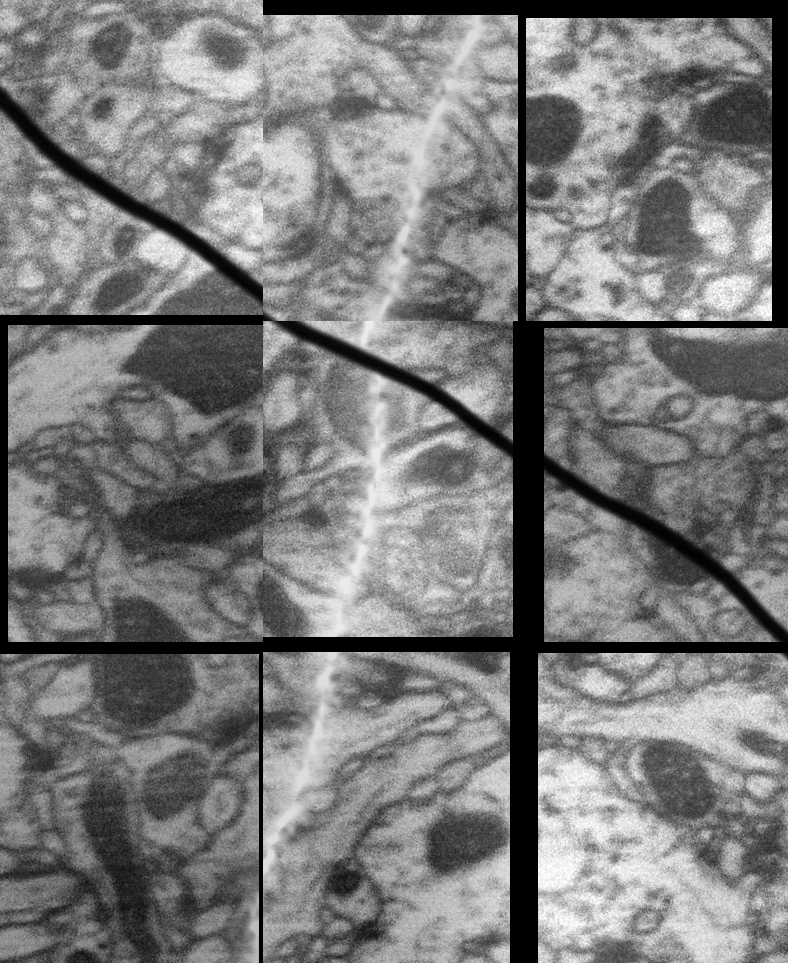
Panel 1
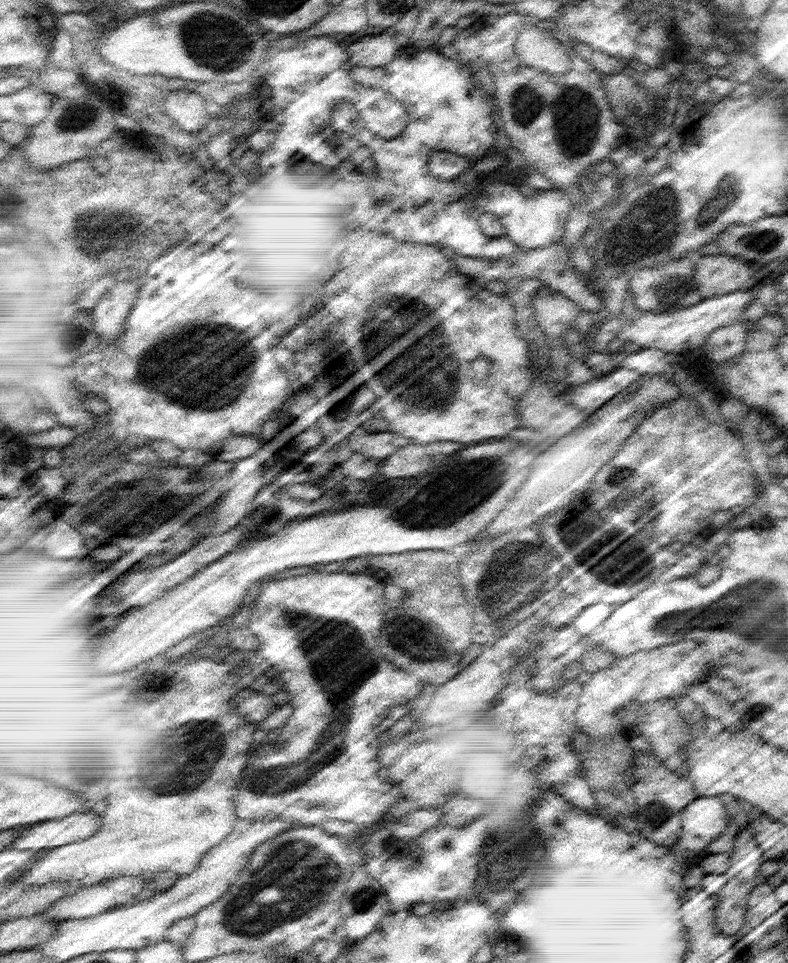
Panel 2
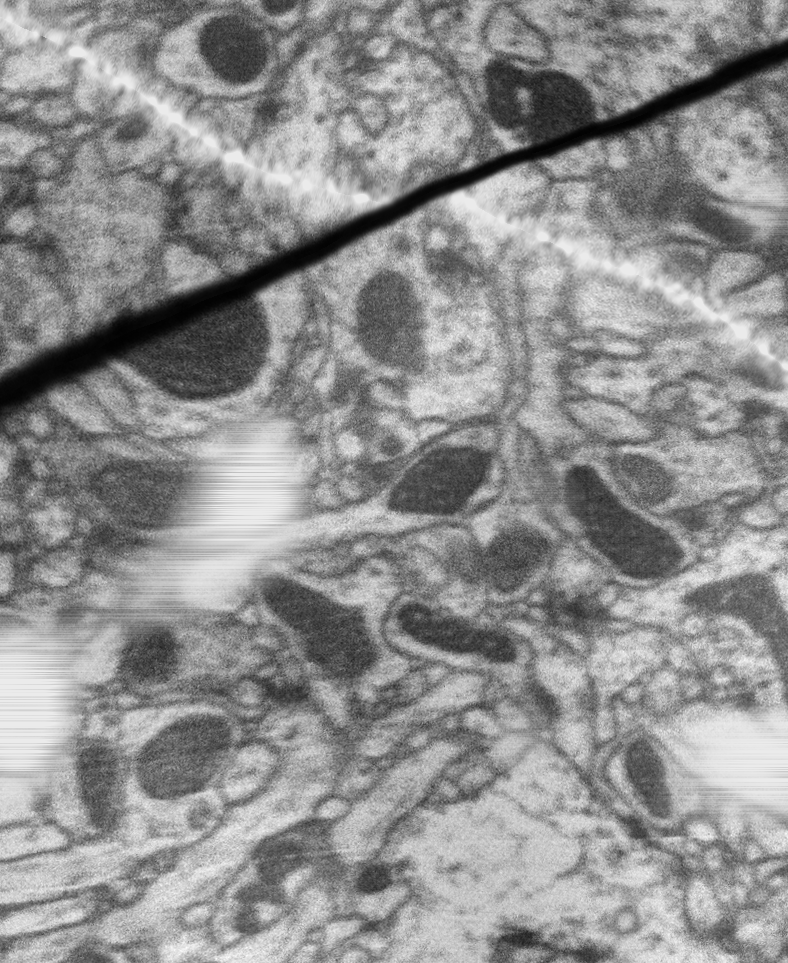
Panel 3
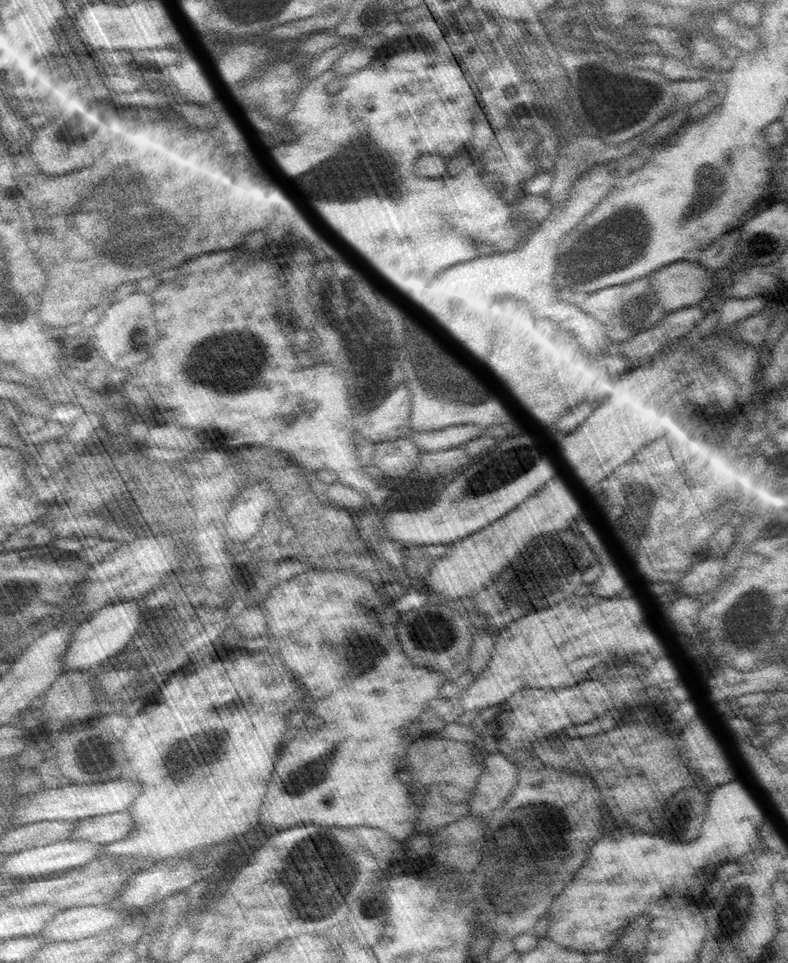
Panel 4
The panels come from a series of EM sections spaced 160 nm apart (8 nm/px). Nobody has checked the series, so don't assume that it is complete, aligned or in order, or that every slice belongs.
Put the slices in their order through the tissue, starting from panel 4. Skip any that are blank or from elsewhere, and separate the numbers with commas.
4, 2, 3, 1

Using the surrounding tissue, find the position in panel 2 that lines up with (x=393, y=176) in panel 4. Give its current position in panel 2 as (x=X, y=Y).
(x=418, y=169)

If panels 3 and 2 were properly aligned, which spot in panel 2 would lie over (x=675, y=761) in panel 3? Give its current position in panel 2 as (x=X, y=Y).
(x=679, y=767)

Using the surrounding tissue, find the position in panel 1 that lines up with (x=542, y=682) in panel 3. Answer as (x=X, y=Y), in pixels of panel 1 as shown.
(x=551, y=690)

